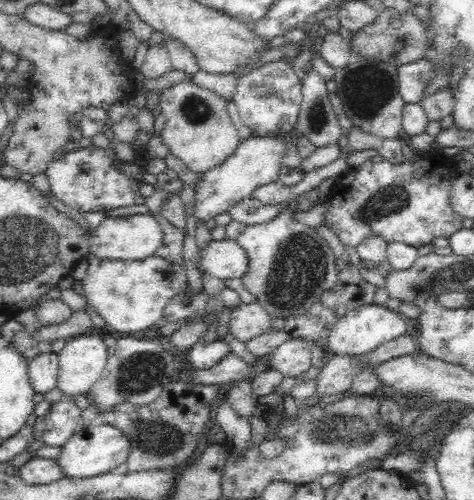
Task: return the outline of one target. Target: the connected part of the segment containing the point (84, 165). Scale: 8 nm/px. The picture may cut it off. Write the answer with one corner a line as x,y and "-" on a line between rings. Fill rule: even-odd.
91,145
79,150
72,149
68,153
58,156
56,160
48,164
43,173
46,174
50,183
52,196
83,214
86,212
106,212
111,208
120,208
120,206
145,204
144,197
138,191
140,181
128,177
112,167
114,164
111,161
114,159
116,159
116,150
111,152

